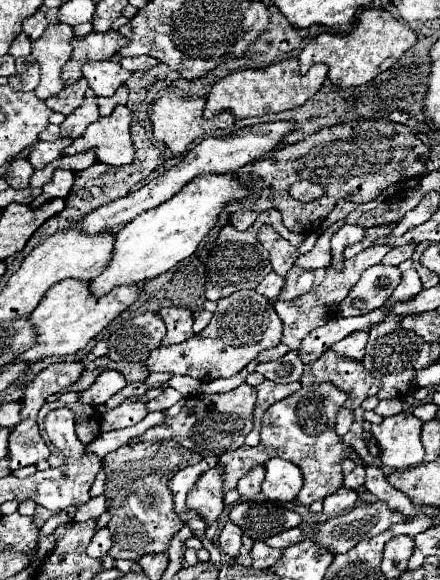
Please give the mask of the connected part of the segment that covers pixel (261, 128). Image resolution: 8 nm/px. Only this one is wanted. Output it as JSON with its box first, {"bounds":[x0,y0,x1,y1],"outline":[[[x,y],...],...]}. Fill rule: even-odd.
{"bounds":[79,121,297,233],"outline":[[[275,121],[275,123],[259,123],[259,125],[243,127],[243,129],[233,131],[231,135],[225,135],[225,137],[205,137],[197,147],[193,147],[187,153],[187,157],[181,159],[181,163],[177,163],[169,171],[159,173],[155,179],[151,179],[139,191],[133,191],[127,197],[115,199],[115,201],[103,205],[103,207],[91,211],[89,215],[85,215],[79,221],[79,225],[83,229],[87,229],[87,233],[97,233],[103,227],[107,227],[107,229],[115,227],[115,231],[119,231],[123,225],[127,225],[131,219],[135,219],[143,211],[149,211],[149,209],[165,203],[169,197],[173,197],[177,191],[181,191],[181,187],[187,185],[191,179],[195,179],[197,175],[201,175],[201,173],[229,173],[229,171],[237,171],[243,165],[263,157],[265,153],[275,149],[283,141],[285,135],[295,131],[295,127],[297,125],[293,121]]]}

